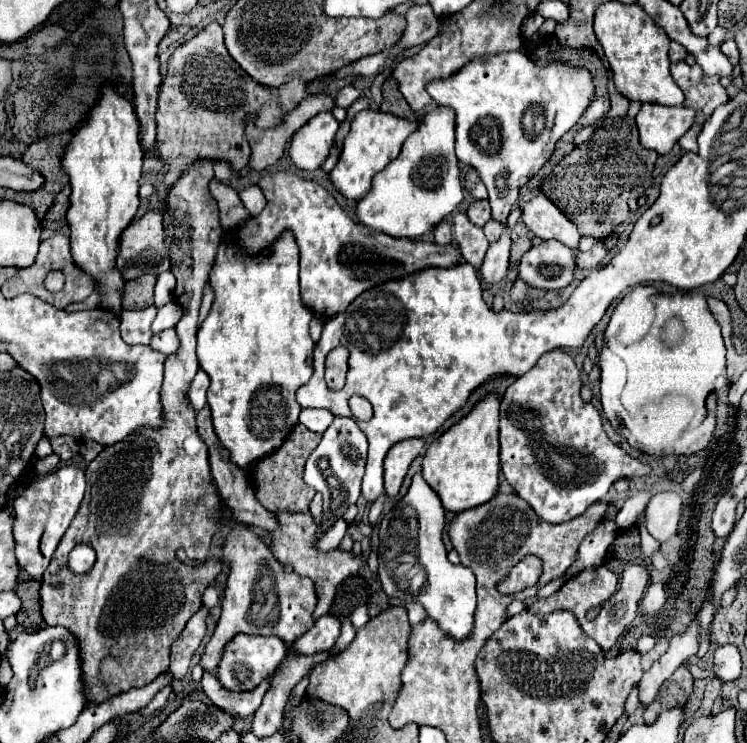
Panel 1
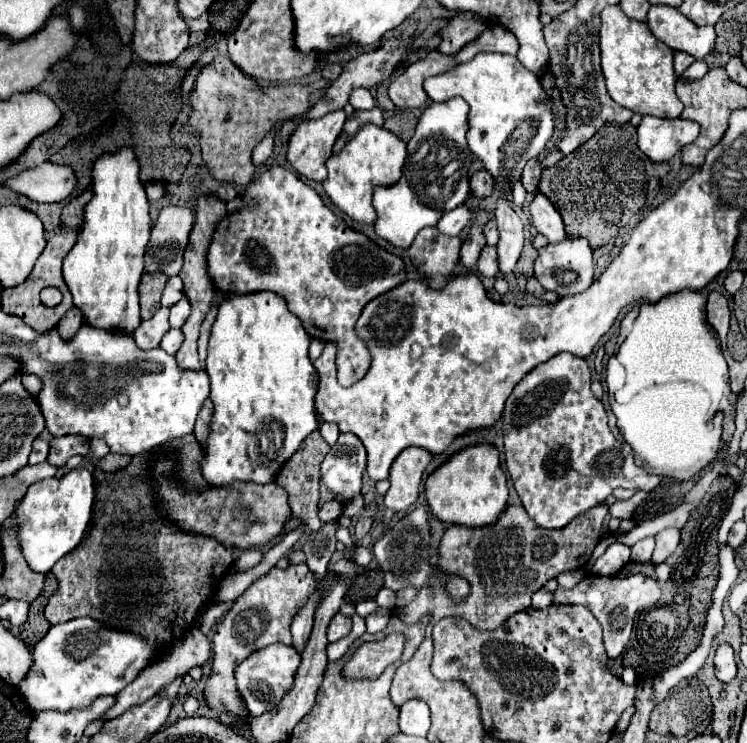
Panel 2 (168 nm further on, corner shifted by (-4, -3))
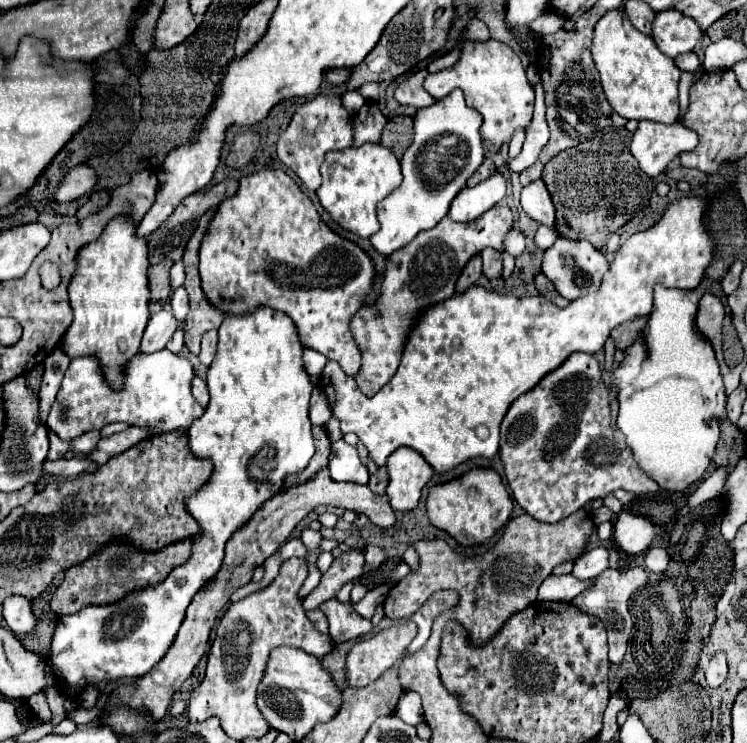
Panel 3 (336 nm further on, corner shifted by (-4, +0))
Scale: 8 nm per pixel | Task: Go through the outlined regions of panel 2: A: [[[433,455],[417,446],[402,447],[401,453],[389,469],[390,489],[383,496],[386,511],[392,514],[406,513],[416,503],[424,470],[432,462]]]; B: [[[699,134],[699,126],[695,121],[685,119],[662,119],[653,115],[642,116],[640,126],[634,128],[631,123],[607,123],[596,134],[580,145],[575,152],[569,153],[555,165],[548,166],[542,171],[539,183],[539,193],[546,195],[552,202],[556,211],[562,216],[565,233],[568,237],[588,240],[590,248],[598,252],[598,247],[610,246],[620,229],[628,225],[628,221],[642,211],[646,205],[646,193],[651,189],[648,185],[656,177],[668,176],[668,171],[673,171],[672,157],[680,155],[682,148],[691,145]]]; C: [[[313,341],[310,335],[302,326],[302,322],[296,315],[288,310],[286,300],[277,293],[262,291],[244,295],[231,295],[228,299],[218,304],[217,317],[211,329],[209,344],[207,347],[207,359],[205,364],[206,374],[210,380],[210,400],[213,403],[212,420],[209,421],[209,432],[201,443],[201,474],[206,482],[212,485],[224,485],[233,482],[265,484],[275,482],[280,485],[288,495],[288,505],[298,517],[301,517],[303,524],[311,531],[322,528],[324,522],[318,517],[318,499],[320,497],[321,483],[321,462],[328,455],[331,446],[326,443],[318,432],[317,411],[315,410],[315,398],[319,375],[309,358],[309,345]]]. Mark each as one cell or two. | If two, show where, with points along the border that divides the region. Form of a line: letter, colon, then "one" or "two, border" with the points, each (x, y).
A: one
B: two, border (637, 128), (636, 143), (639, 149), (656, 163), (663, 161), (669, 163)
C: two, border (316, 430), (302, 442), (300, 447), (279, 469), (275, 475), (275, 481)

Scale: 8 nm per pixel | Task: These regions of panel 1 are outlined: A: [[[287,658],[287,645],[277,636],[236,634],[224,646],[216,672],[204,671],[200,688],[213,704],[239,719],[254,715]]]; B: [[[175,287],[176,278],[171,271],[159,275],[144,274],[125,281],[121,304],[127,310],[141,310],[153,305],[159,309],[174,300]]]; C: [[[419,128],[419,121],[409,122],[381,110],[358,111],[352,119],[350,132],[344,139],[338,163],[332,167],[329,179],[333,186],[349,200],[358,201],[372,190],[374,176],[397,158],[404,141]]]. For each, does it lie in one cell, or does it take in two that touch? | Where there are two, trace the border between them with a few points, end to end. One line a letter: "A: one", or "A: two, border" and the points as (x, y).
A: two, border (285, 659), (283, 658), (258, 685), (245, 691), (228, 689), (217, 679), (215, 673)
B: two, border (157, 275), (153, 287), (154, 304)
C: one

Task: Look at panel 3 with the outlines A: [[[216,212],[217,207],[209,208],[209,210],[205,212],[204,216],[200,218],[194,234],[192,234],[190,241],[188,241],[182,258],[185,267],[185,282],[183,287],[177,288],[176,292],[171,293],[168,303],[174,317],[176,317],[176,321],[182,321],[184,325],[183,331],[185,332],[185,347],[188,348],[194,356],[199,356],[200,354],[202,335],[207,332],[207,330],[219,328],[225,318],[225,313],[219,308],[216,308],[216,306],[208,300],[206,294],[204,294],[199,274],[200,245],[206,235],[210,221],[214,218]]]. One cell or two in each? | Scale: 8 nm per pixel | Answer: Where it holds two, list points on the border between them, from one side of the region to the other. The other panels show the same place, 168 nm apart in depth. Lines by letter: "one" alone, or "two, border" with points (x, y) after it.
A: two, border (183, 286), (188, 296), (188, 310), (182, 322)

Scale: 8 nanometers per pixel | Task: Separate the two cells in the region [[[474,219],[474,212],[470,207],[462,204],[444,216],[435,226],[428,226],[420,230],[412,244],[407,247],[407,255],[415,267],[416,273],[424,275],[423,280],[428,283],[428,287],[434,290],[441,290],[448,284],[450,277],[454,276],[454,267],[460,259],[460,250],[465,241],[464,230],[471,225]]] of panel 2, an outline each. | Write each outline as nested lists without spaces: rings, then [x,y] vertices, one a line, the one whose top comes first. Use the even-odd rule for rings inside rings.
[[[462,204],[448,213],[444,213],[441,220],[435,225],[439,233],[444,233],[444,236],[464,235],[464,230],[471,225],[471,220],[474,219],[474,212],[470,207]]]
[[[428,226],[420,230],[407,247],[407,255],[416,268],[415,272],[424,275],[423,280],[428,287],[441,290],[454,276],[464,241],[464,235],[444,236],[437,227]]]

